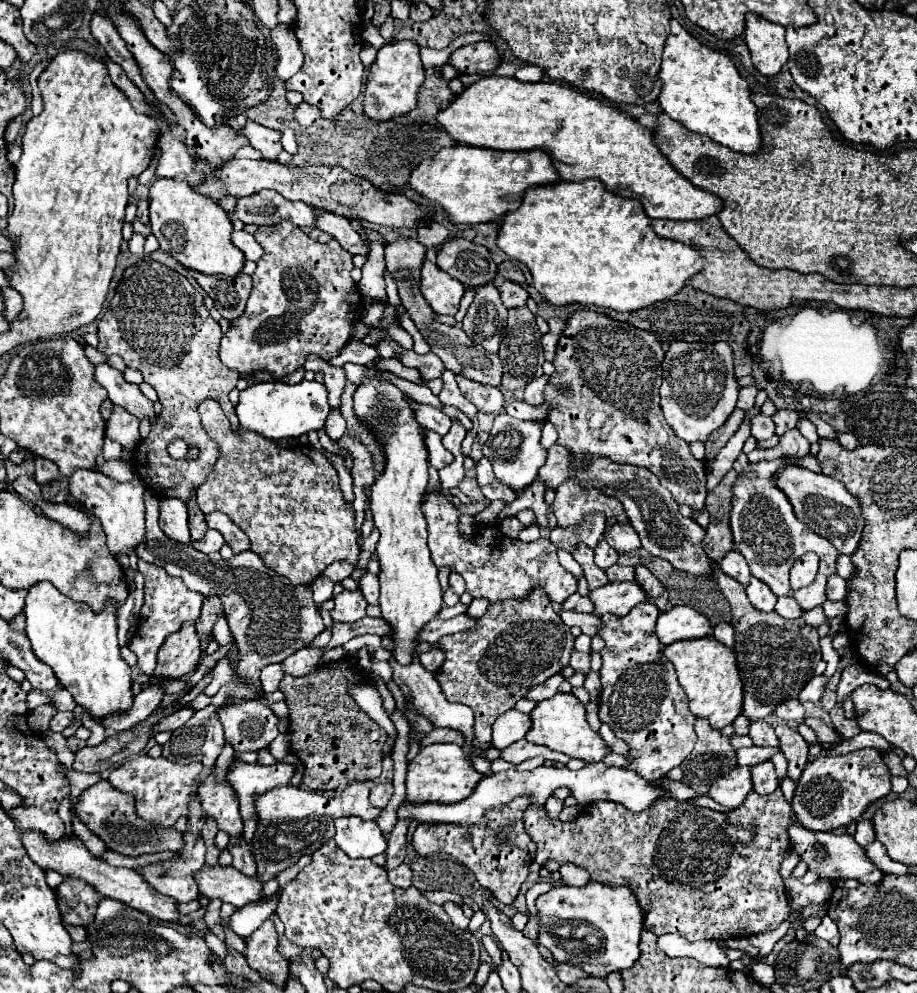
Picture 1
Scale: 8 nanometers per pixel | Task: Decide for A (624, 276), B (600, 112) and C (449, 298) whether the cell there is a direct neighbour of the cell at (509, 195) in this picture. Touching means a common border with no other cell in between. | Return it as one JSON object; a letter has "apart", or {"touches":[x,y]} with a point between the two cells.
{"A":{"touches":[525,194]},"B":{"touches":[517,151]},"C":"apart"}

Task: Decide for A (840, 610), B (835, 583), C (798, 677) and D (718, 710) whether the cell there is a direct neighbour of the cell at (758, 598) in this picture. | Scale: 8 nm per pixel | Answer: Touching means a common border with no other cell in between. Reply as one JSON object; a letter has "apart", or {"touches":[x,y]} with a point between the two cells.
{"A":"apart","B":"apart","C":{"touches":[753,604]},"D":"apart"}

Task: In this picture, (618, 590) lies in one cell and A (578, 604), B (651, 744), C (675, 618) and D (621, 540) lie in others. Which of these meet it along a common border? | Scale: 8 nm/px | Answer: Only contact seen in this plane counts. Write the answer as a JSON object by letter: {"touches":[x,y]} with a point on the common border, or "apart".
{"A":{"touches":[592,603]},"B":{"touches":[628,613]},"C":"apart","D":"apart"}

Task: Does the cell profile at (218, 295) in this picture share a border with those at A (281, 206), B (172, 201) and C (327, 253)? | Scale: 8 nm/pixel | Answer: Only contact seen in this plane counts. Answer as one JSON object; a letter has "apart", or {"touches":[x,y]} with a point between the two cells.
{"A":"apart","B":{"touches":[214,274]},"C":{"touches":[246,301]}}

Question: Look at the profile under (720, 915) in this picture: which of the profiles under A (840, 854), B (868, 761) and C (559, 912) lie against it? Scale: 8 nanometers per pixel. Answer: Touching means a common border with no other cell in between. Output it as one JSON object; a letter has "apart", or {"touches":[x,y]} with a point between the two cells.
{"A":{"touches":[788,832]},"B":{"touches":[792,810]},"C":{"touches":[631,889]}}

